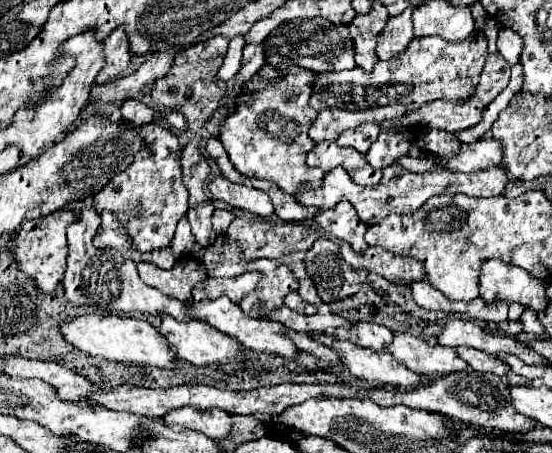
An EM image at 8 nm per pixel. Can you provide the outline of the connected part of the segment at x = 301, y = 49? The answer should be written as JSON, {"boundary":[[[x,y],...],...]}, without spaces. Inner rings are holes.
{"boundary":[[[321,17],[283,23],[283,27],[273,31],[265,41],[265,55],[267,55],[269,65],[275,65],[275,67],[299,65],[299,67],[311,69],[315,73],[353,69],[355,67],[353,49],[355,49],[355,45],[351,41],[349,29],[345,25],[335,25],[331,21],[323,21]]]}

